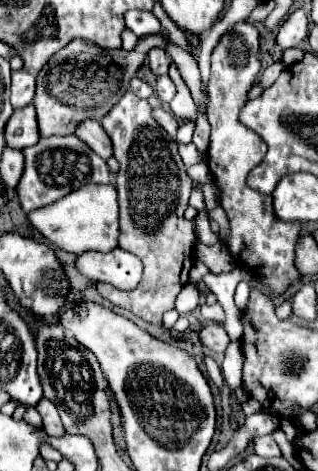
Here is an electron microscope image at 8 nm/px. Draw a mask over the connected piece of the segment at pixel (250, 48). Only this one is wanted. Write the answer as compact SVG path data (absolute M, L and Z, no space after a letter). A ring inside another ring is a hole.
M237 23L237 31L233 31L231 37L223 37L211 55L211 77L207 83L211 143L207 151L207 165L211 169L213 183L219 189L219 203L229 219L229 237L223 245L227 247L233 263L253 271L257 283L267 295L283 295L301 279L295 267L295 243L301 233L301 223L283 223L277 219L273 211L273 197L247 185L247 175L267 153L265 141L239 121L239 111L247 103L247 93L255 85L259 71L259 31L249 23ZM241 209L245 209L245 217L237 217Z

